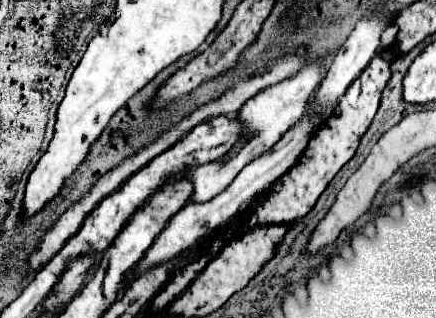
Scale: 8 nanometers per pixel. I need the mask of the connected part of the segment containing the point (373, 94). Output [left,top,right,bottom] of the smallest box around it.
[245,47,399,229]

